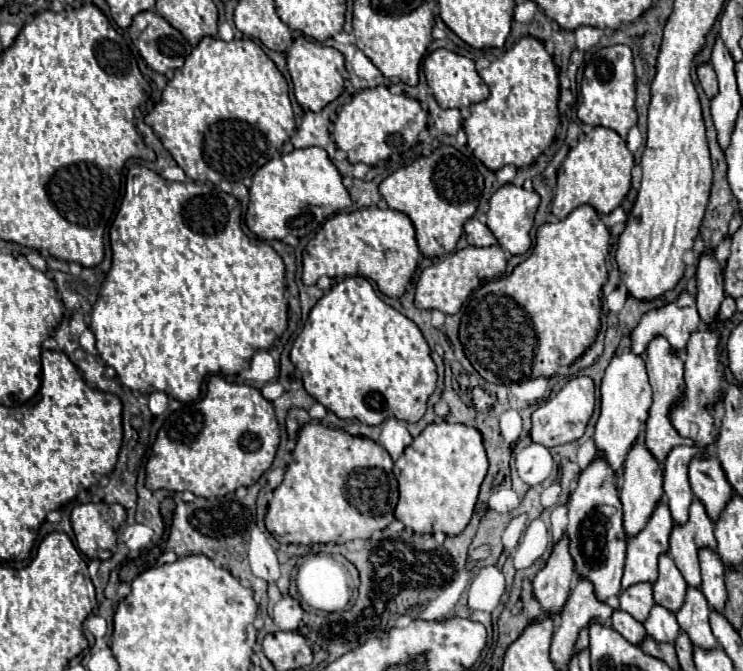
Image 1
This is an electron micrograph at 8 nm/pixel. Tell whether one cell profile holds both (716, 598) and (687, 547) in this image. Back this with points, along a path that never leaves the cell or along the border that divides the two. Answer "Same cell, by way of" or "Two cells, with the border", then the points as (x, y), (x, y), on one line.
Two cells, with the border (701, 589), (702, 580), (701, 567), (699, 562), (699, 550), (705, 548), (716, 550)

